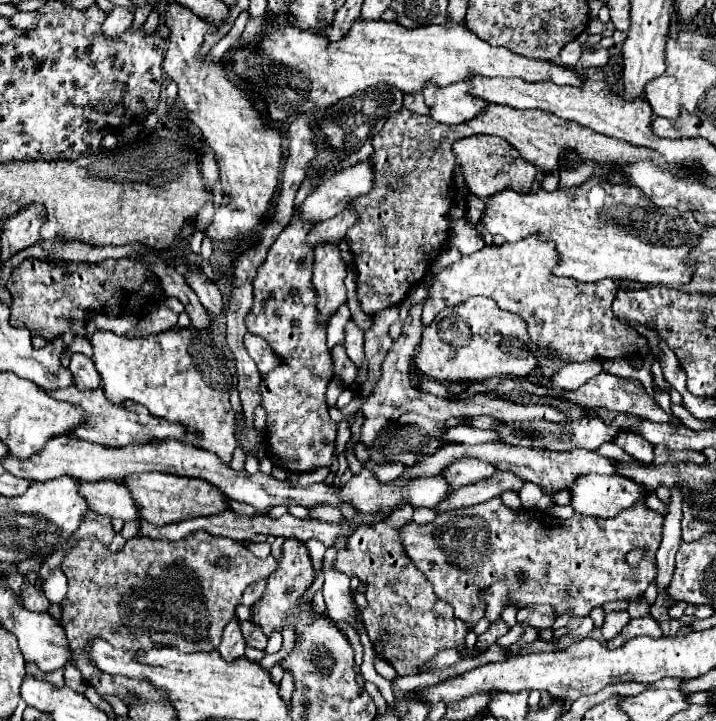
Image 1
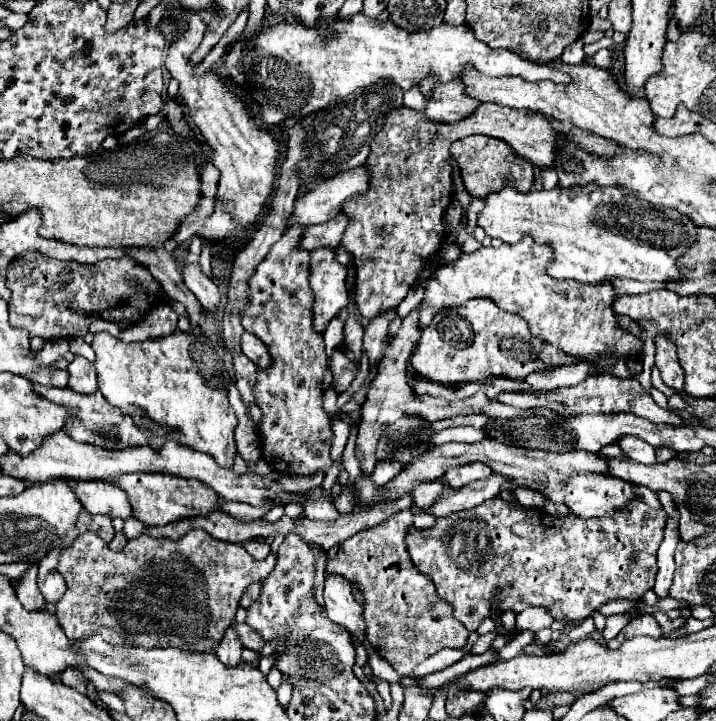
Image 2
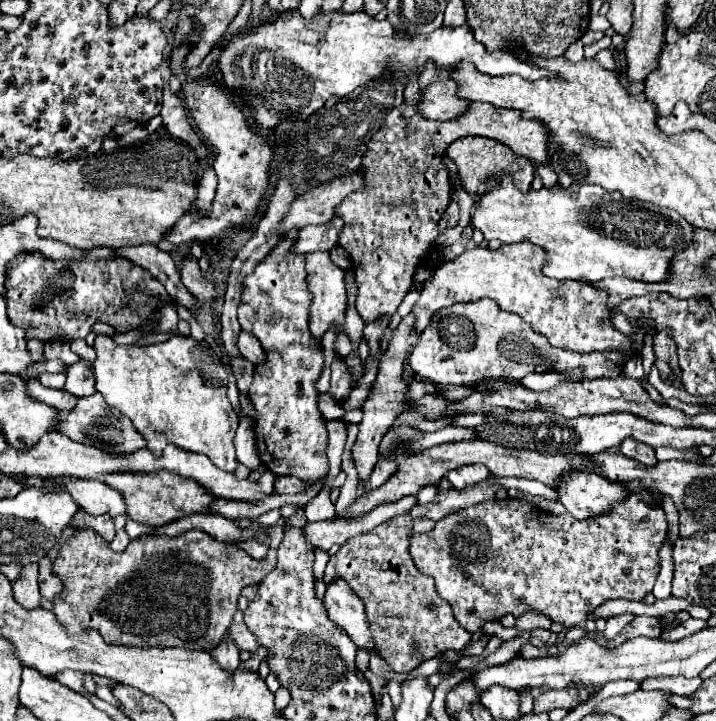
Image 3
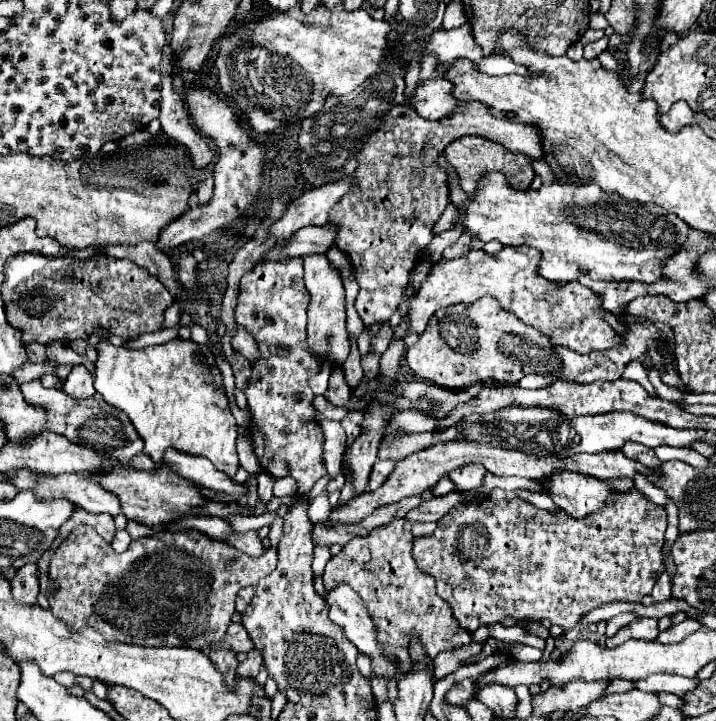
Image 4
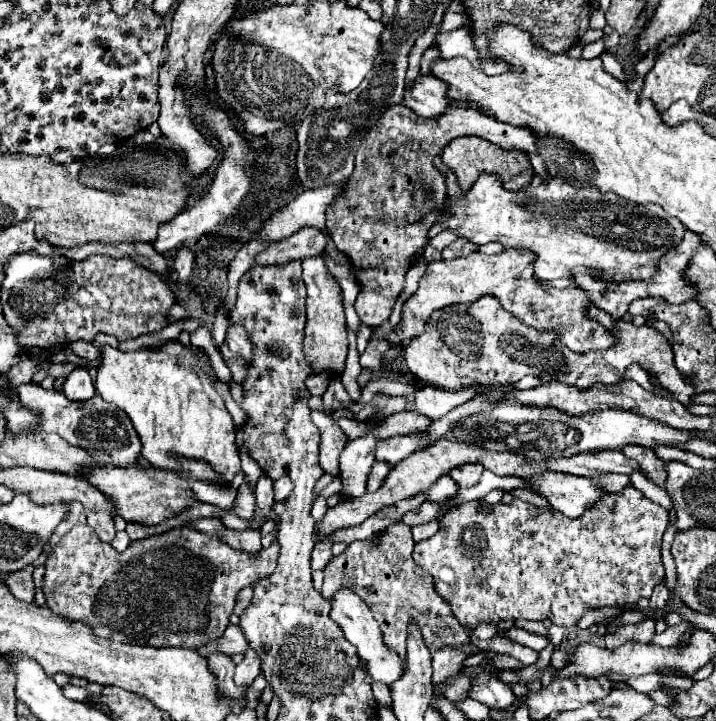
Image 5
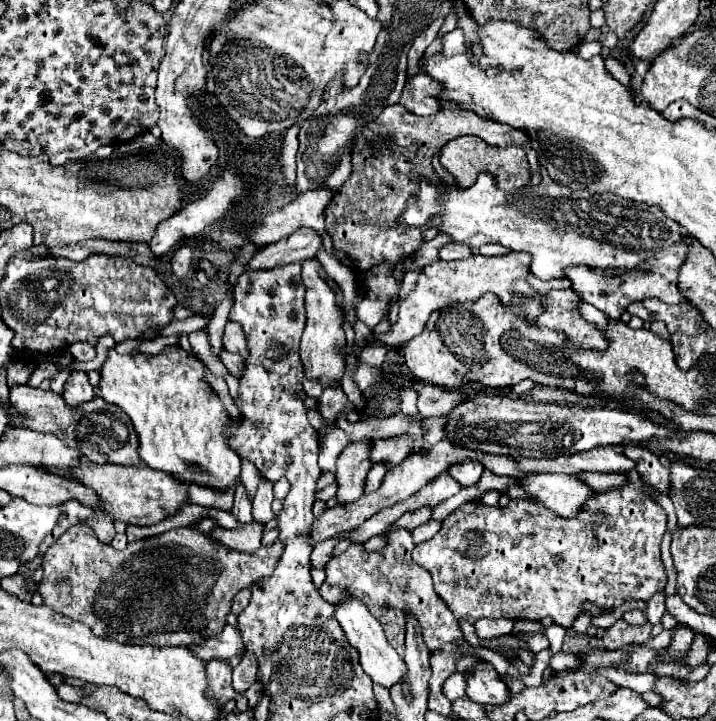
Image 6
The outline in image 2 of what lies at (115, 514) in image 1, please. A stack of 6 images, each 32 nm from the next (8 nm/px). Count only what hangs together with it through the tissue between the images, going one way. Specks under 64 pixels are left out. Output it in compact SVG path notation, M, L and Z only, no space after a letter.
M68 480L72 484L72 492L76 492L76 498L80 504L84 504L84 510L90 514L106 514L110 518L132 518L132 510L128 504L128 496L124 490L100 482L100 480Z

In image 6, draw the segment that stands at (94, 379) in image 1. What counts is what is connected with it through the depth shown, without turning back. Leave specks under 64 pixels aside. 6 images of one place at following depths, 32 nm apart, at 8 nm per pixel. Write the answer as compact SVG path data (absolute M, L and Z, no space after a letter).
M74 370L64 386L64 400L68 400L68 404L84 404L92 398L94 398L94 388L88 382L88 374Z

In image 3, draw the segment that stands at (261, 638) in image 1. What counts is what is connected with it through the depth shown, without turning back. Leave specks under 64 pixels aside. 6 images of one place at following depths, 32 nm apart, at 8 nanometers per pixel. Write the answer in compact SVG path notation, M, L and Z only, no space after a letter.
M232 624L228 628L228 634L232 638L232 642L236 644L238 650L248 650L248 652L254 652L258 650L258 640L256 636L252 636L252 632L244 626L244 624Z

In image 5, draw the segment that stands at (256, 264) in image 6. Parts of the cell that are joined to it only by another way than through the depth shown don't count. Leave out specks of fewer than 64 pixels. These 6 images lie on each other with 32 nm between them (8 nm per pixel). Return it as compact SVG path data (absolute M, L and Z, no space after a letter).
M300 228L300 232L294 232L290 238L274 242L264 252L260 252L254 260L254 266L286 264L292 260L304 260L308 256L318 256L324 252L328 238L330 236L326 230Z

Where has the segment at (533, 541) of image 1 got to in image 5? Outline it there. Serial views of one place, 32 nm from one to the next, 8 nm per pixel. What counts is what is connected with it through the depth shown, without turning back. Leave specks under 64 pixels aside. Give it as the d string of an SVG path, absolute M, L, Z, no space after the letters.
M626 486L616 494L604 494L604 500L580 518L566 518L518 498L510 504L496 506L490 506L484 500L474 500L448 512L440 520L440 530L432 538L416 544L412 558L432 574L436 592L444 596L444 602L450 604L452 614L462 626L476 628L482 620L550 618L552 624L574 628L586 610L612 604L632 604L640 598L652 596L654 586L664 580L660 544L666 526L668 512L648 500L634 486Z

